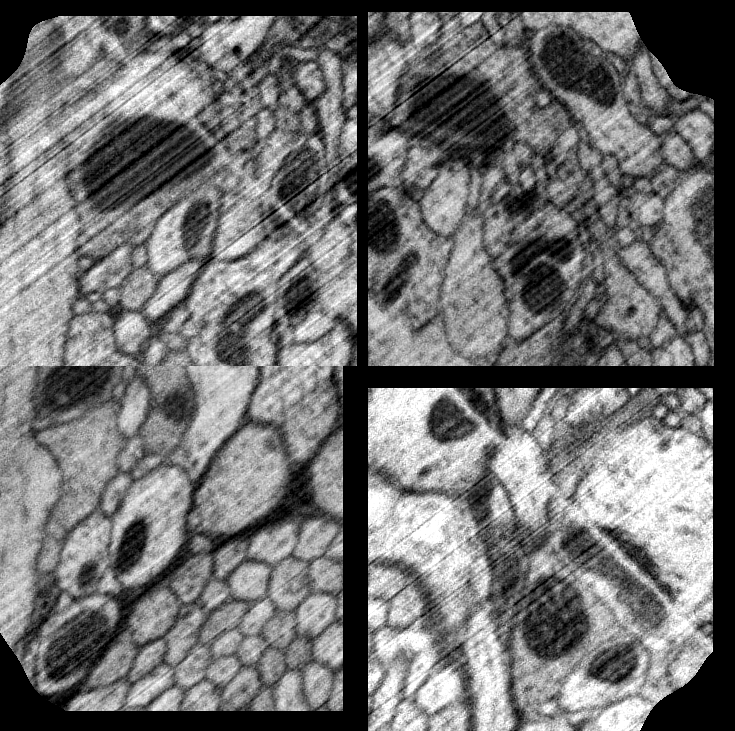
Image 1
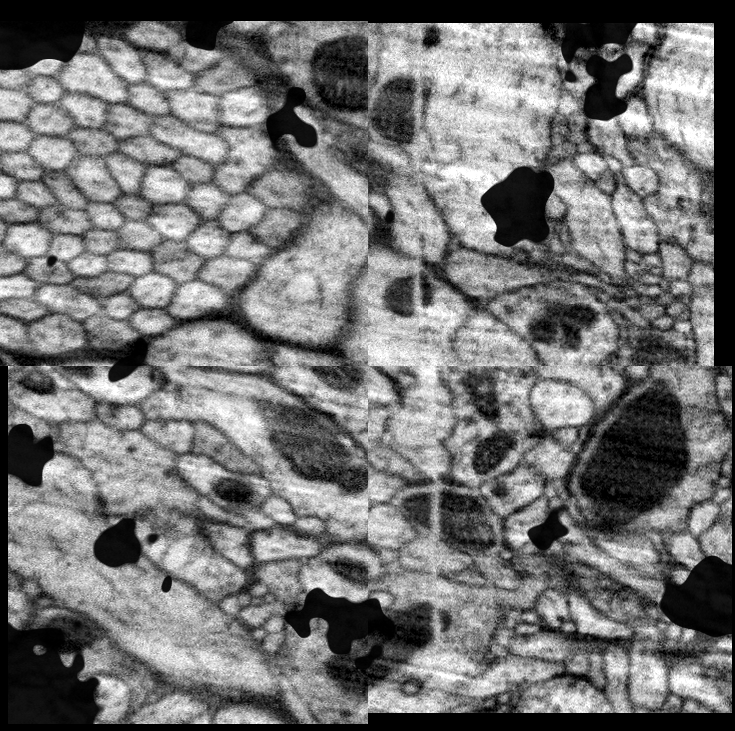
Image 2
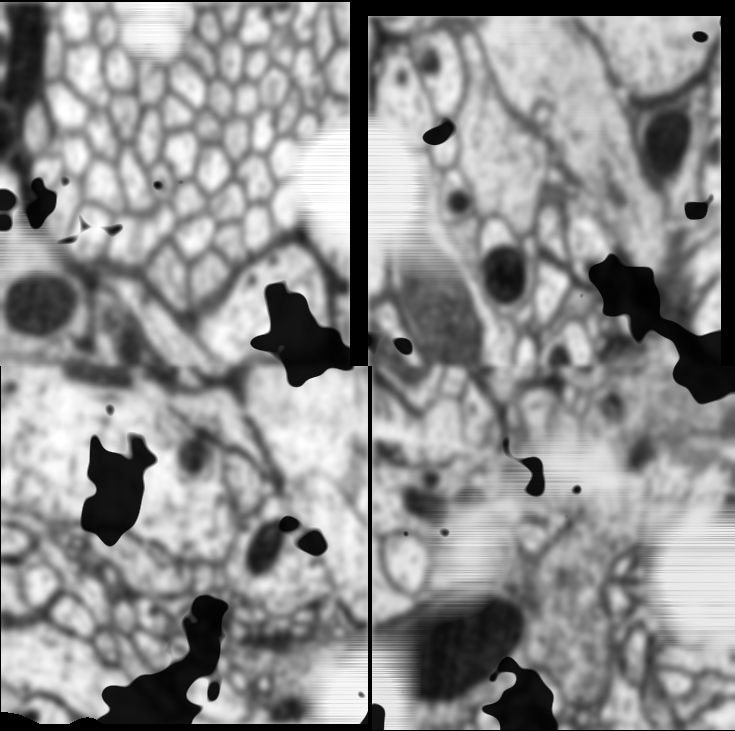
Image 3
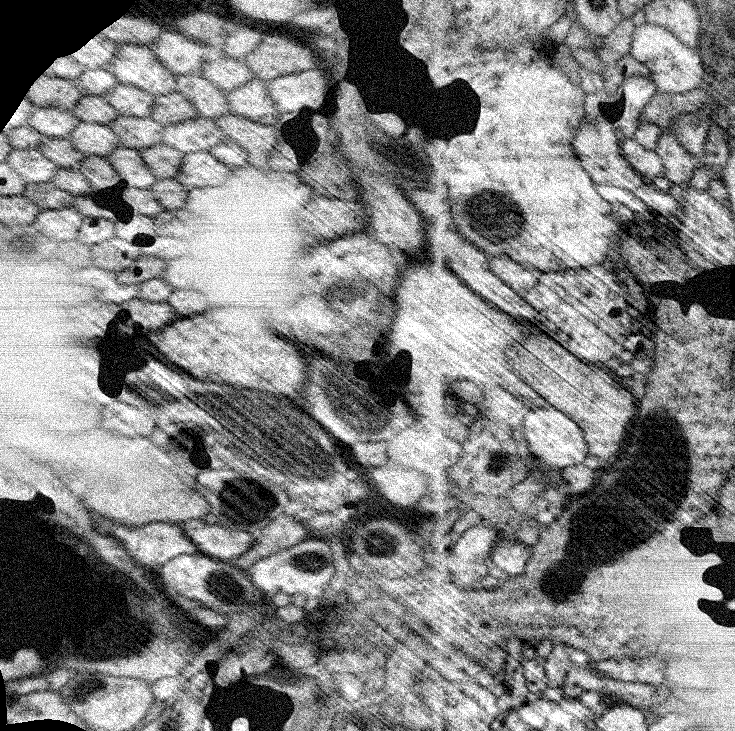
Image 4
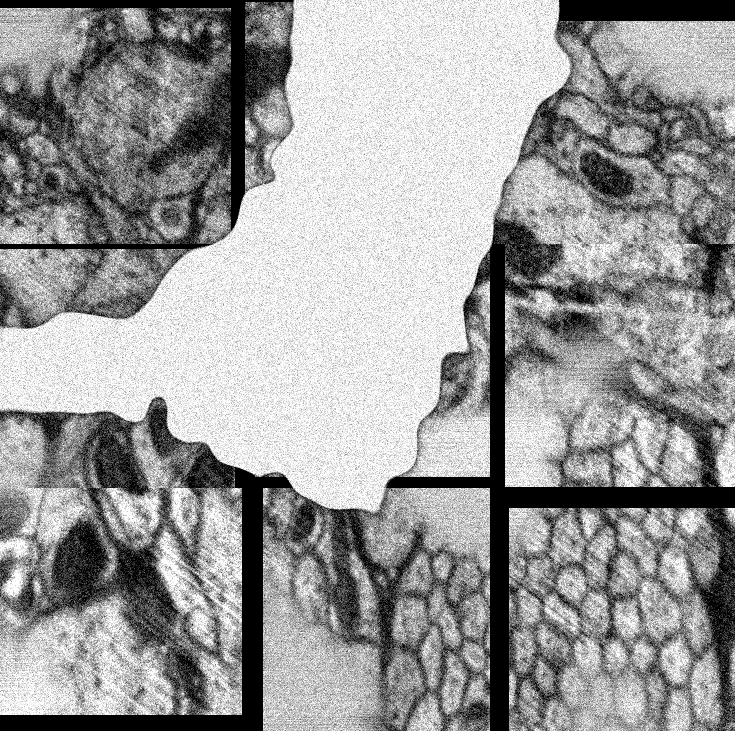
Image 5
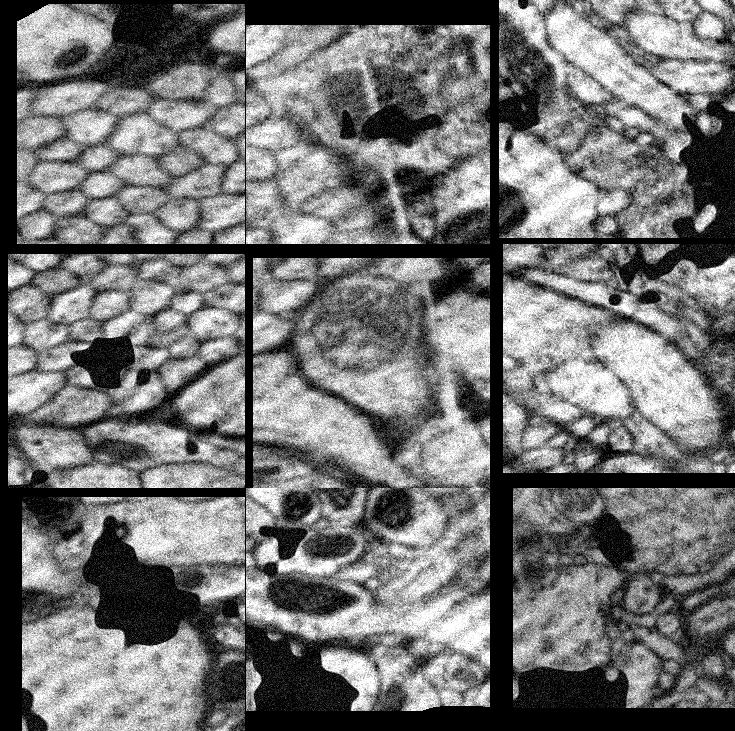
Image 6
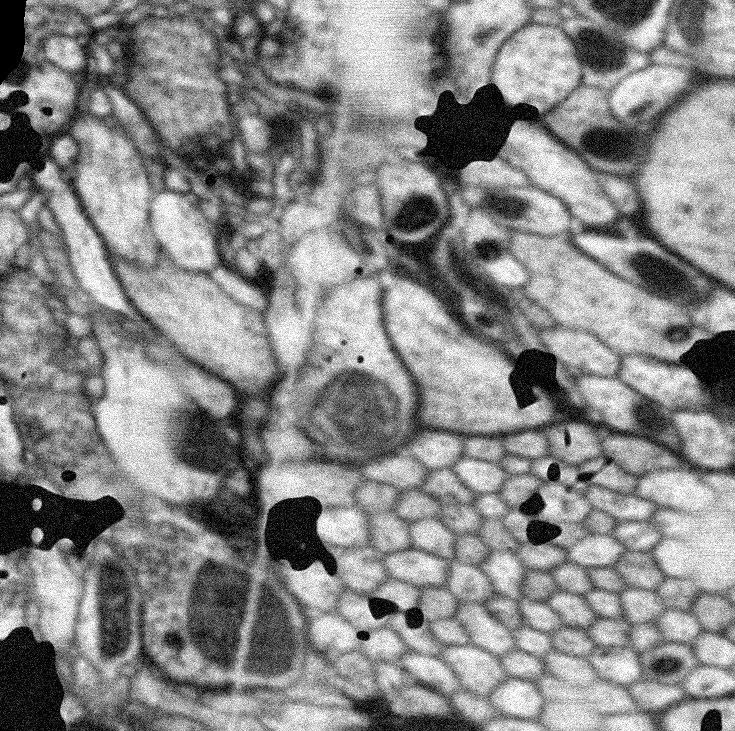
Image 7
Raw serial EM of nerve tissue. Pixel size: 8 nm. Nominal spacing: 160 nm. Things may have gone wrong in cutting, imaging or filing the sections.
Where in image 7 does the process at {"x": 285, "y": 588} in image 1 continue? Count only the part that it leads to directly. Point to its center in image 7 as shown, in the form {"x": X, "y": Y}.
{"x": 446, "y": 487}

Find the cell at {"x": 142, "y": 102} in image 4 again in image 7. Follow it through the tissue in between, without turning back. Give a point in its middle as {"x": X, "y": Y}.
{"x": 486, "y": 632}

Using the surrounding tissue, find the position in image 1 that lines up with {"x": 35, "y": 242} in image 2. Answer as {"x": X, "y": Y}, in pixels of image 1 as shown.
{"x": 212, "y": 683}

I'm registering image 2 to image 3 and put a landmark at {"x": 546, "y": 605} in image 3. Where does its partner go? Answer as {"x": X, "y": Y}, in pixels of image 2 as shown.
{"x": 576, "y": 556}

